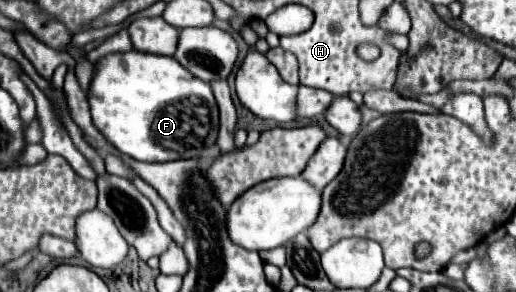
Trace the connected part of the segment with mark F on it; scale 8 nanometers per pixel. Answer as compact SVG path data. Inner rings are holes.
M117 52L99 60L89 94L91 116L99 132L123 154L141 162L169 162L201 156L203 148L217 142L219 108L207 82L191 76L173 56L151 56L145 52Z

